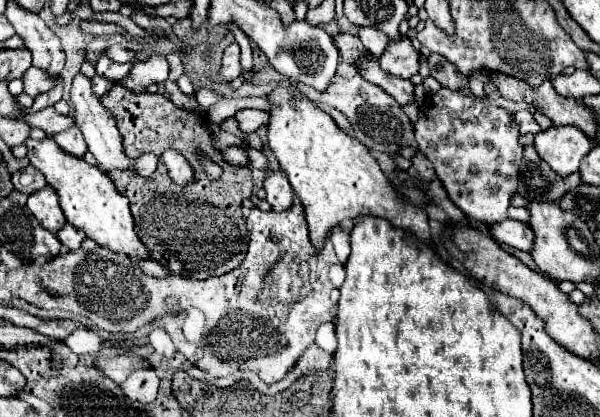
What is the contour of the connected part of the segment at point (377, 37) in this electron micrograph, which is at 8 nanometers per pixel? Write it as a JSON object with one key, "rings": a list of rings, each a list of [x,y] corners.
{"rings":[[[357,28],[357,38],[363,42],[363,46],[373,54],[373,56],[381,56],[383,54],[383,48],[385,48],[385,42],[389,42],[389,38],[385,34],[381,34],[381,30],[377,28]]]}

